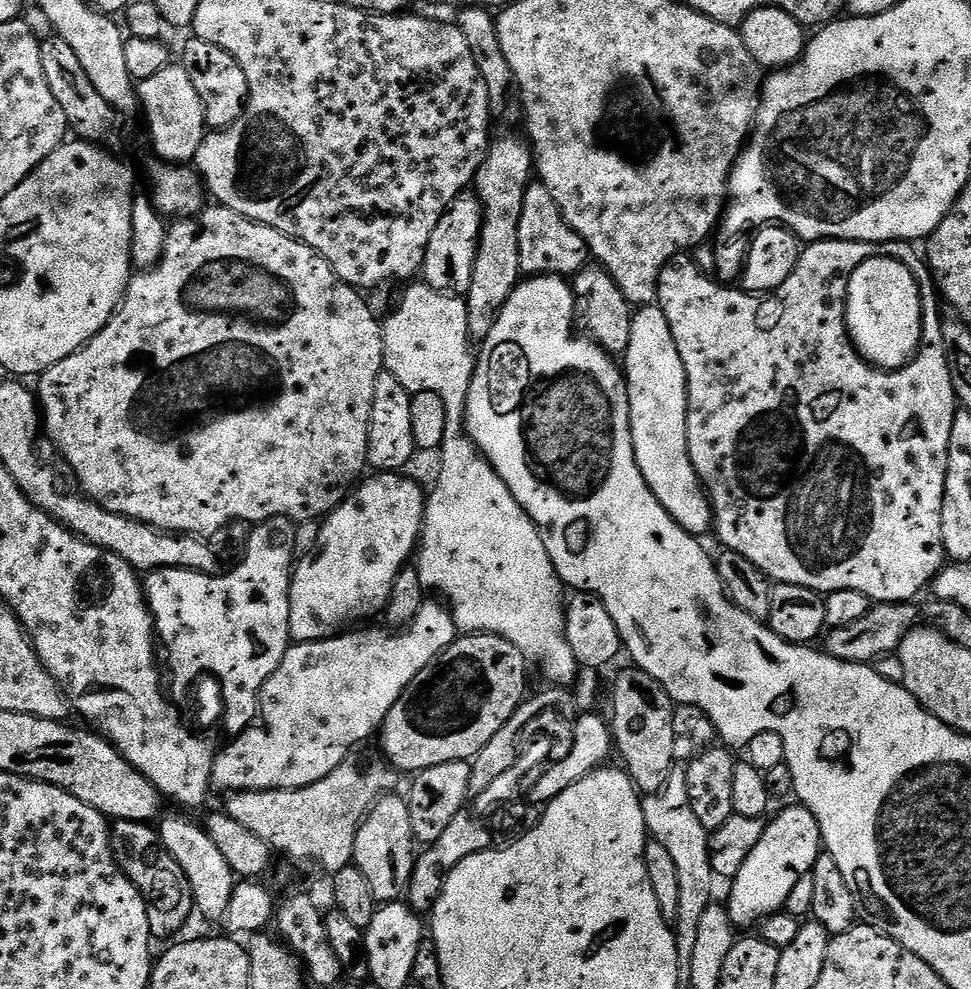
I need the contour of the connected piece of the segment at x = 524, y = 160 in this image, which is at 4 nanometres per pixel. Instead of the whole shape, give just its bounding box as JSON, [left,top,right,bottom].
[464,135,534,346]

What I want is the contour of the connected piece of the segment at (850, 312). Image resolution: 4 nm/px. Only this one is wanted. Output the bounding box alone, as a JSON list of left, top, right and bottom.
[845,258,924,371]

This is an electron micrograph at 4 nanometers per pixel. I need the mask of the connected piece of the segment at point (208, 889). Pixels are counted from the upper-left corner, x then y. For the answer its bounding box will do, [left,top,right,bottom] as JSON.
[158,816,238,921]

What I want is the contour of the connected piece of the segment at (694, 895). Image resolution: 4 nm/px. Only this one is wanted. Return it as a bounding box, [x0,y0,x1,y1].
[643,764,716,970]

